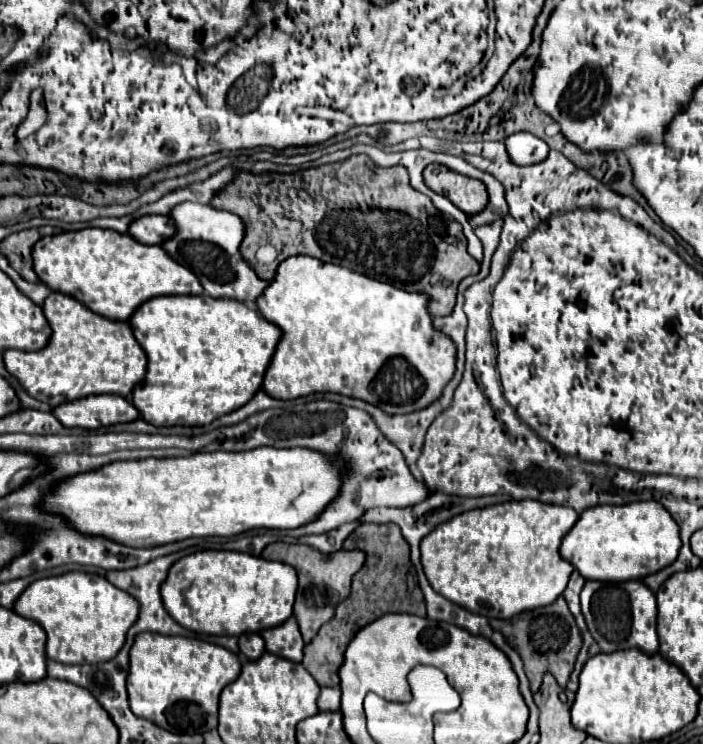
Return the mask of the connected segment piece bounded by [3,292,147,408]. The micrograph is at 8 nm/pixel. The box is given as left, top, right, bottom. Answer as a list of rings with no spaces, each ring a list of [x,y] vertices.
[[[51,292],[45,298],[43,314],[53,330],[45,348],[37,352],[3,352],[7,372],[21,382],[29,396],[55,408],[91,394],[127,396],[135,388],[135,382],[143,380],[147,356],[137,346],[127,322],[93,314],[75,298],[61,292]]]

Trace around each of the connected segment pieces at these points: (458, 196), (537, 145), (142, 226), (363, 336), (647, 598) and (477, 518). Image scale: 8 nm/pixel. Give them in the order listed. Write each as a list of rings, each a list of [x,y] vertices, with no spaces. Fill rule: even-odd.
[[[441,164],[441,194],[447,196],[465,214],[475,214],[487,204],[487,190],[481,180],[461,176]]]
[[[513,134],[511,138],[507,138],[505,146],[507,146],[507,152],[511,154],[511,160],[515,160],[515,164],[521,164],[521,166],[543,162],[549,154],[547,142],[543,142],[541,138],[535,138],[533,134]]]
[[[141,216],[129,224],[129,232],[135,240],[143,244],[159,244],[171,238],[175,226],[167,216]]]
[[[291,256],[287,258],[279,268],[277,268],[277,274],[275,278],[269,282],[269,286],[263,290],[263,294],[255,300],[259,312],[263,314],[265,320],[273,322],[275,326],[279,326],[283,330],[281,334],[281,340],[275,348],[275,354],[273,354],[273,360],[265,372],[265,378],[263,378],[263,390],[273,396],[273,398],[279,398],[279,400],[291,400],[291,398],[299,398],[299,396],[307,396],[311,392],[337,392],[337,394],[345,394],[345,396],[355,396],[355,398],[361,398],[365,402],[371,402],[379,408],[383,408],[385,412],[389,414],[407,414],[407,412],[413,412],[413,410],[419,410],[423,406],[429,406],[431,402],[435,402],[435,398],[439,398],[443,386],[451,380],[453,372],[455,372],[455,344],[433,330],[431,326],[431,316],[427,312],[427,296],[425,294],[417,294],[417,292],[405,292],[405,290],[399,290],[395,286],[389,286],[385,282],[377,282],[377,280],[371,280],[367,276],[361,276],[357,272],[349,272],[347,268],[339,268],[339,266],[333,266],[333,264],[321,264],[317,258],[311,258],[311,256]],[[393,358],[401,358],[403,362],[393,362],[389,364]]]
[[[643,580],[627,582],[585,582],[581,592],[581,610],[585,622],[603,652],[621,648],[639,648],[647,654],[659,652],[657,638],[657,600]]]
[[[511,500],[463,512],[445,524],[439,524],[427,538],[423,538],[421,564],[425,576],[437,594],[443,594],[447,600],[487,618],[507,620],[523,610],[547,606],[563,594],[573,572],[573,566],[561,558],[559,544],[577,518],[579,514],[571,508],[541,504],[537,500]]]

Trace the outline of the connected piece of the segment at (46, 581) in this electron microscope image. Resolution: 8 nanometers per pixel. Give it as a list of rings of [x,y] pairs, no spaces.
[[[67,572],[63,576],[51,576],[35,580],[27,586],[27,590],[17,598],[15,608],[19,616],[31,618],[43,626],[47,632],[47,658],[57,660],[61,664],[99,664],[107,662],[117,656],[121,646],[125,644],[125,636],[129,628],[135,624],[139,616],[139,602],[115,588],[105,576],[101,574],[87,574],[87,572]]]

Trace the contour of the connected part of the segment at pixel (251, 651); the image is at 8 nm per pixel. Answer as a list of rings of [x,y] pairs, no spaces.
[[[241,634],[239,648],[247,660],[255,660],[265,652],[265,642],[263,642],[261,634]]]

